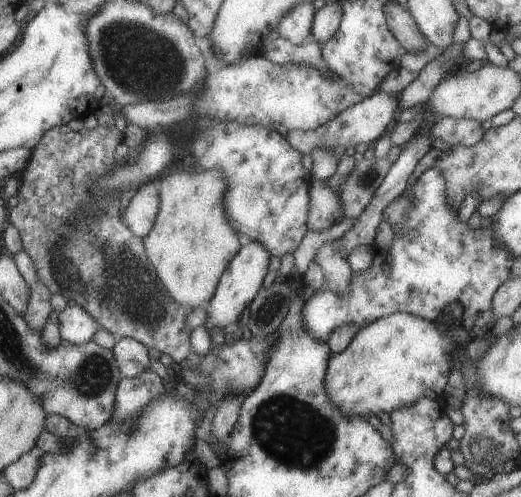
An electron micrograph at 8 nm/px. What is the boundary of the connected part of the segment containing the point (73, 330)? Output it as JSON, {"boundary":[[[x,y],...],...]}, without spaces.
{"boundary":[[[70,306],[57,315],[61,340],[80,345],[91,342],[100,326],[82,306]]]}

